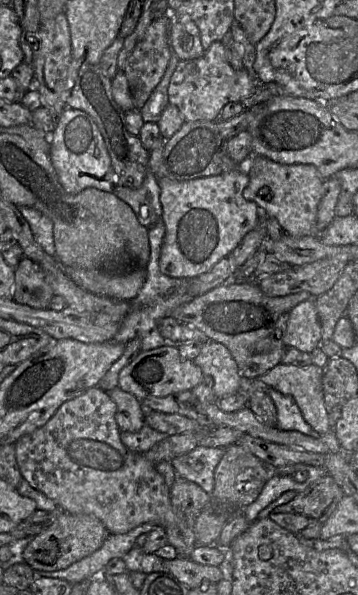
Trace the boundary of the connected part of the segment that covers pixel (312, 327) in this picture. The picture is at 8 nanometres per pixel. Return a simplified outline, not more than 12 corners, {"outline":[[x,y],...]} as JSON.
{"outline":[[315,304],[289,312],[282,341],[311,353],[322,344]]}

